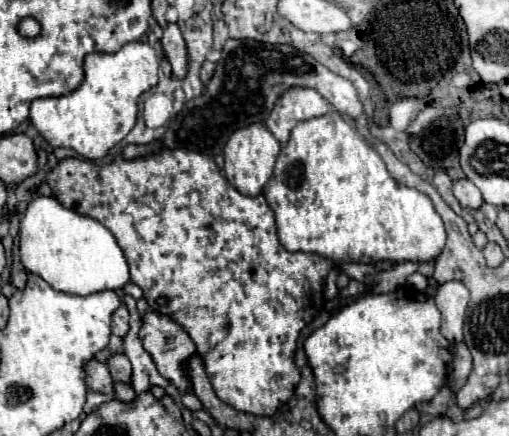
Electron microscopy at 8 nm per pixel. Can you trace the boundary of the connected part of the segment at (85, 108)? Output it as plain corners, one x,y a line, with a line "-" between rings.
130,42
114,54
88,54
82,86
66,96
38,98
30,104
30,122
54,148
72,148
88,160
100,160
136,124
138,98
158,84
158,58
150,44

